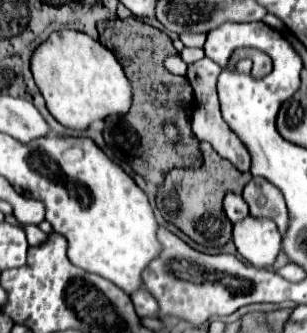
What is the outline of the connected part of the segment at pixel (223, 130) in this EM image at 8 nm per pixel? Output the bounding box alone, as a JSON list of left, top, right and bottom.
[181,49,251,171]

